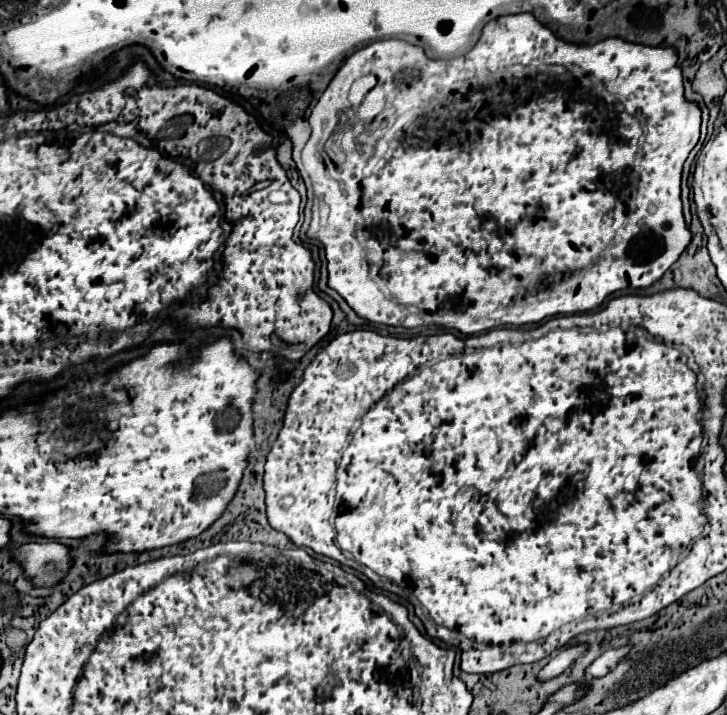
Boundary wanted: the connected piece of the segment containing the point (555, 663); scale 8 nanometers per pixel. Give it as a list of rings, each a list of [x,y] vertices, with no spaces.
[[[578,645],[578,647],[570,647],[570,649],[564,649],[560,651],[540,673],[538,673],[538,679],[540,681],[548,681],[552,677],[558,677],[562,671],[566,671],[578,657],[582,657],[586,653],[586,645]]]

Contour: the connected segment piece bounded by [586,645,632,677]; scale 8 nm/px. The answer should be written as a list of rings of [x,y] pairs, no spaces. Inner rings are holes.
[[[622,645],[618,649],[610,649],[610,651],[604,651],[588,669],[586,673],[592,675],[592,677],[604,677],[606,673],[610,673],[628,653],[630,653],[632,645]]]

